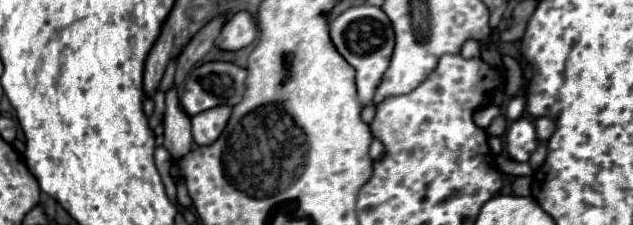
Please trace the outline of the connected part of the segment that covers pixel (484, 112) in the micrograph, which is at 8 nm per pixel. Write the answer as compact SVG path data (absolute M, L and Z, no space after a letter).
M489 105L489 107L483 107L481 111L477 111L477 115L475 115L475 123L477 123L477 127L481 127L483 131L487 131L487 127L489 127L489 123L493 121L493 117L497 117L501 111L499 111L499 107L495 107L495 105Z

